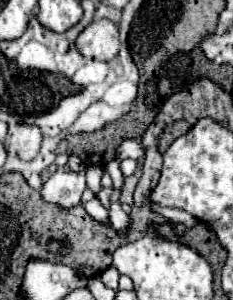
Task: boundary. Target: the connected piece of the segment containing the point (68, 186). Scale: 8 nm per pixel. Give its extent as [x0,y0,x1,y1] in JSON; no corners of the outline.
[40,169,86,207]

